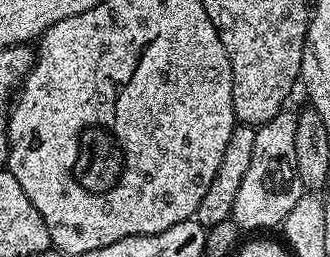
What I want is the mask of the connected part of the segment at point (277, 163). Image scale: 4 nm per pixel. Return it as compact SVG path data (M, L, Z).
M283 110L255 131L252 158L248 170L244 170L240 190L236 190L236 202L230 211L234 223L243 233L254 234L257 228L285 225L292 206L296 206L303 196L304 189L297 172L296 130L295 113Z

